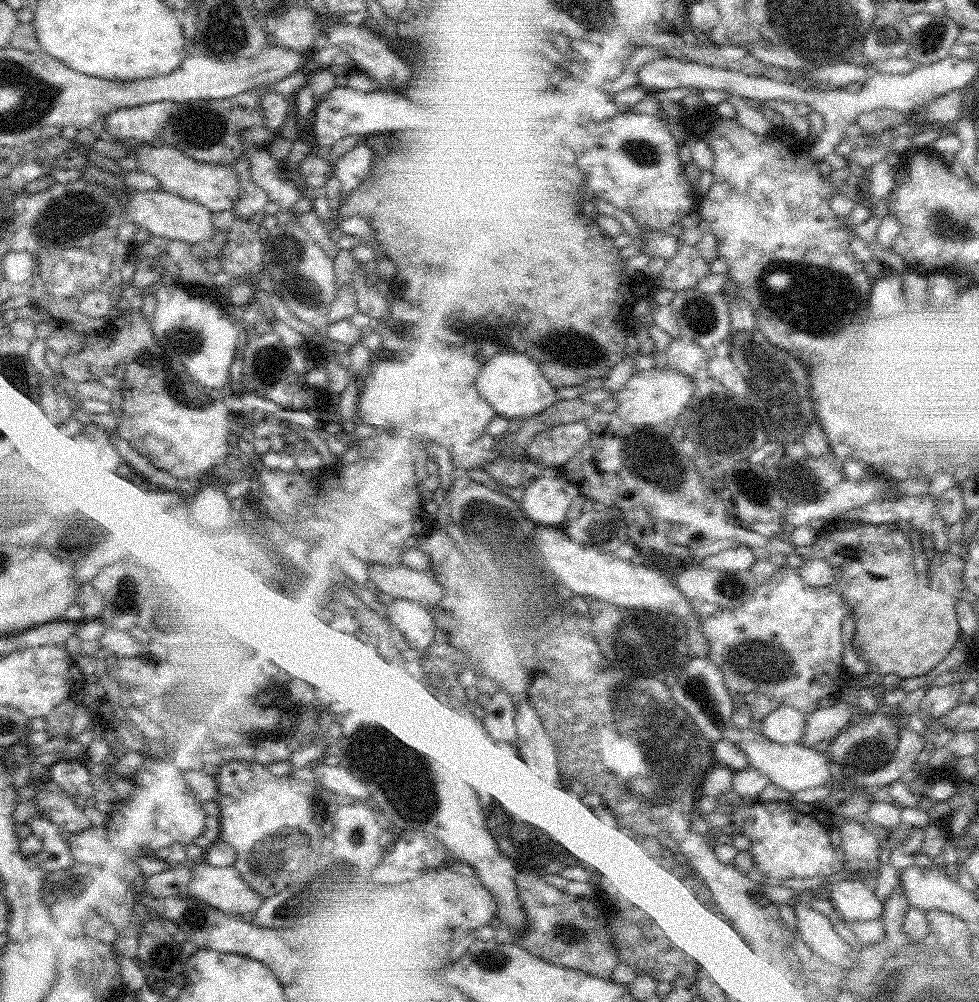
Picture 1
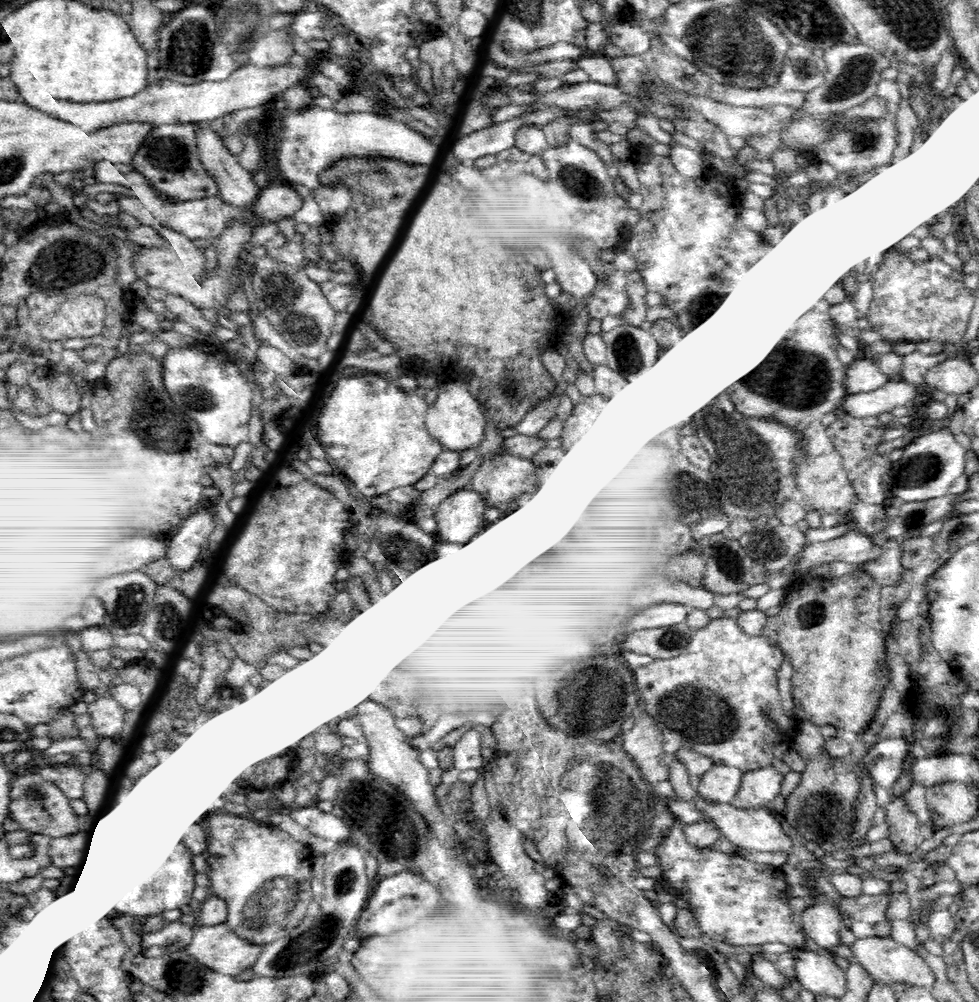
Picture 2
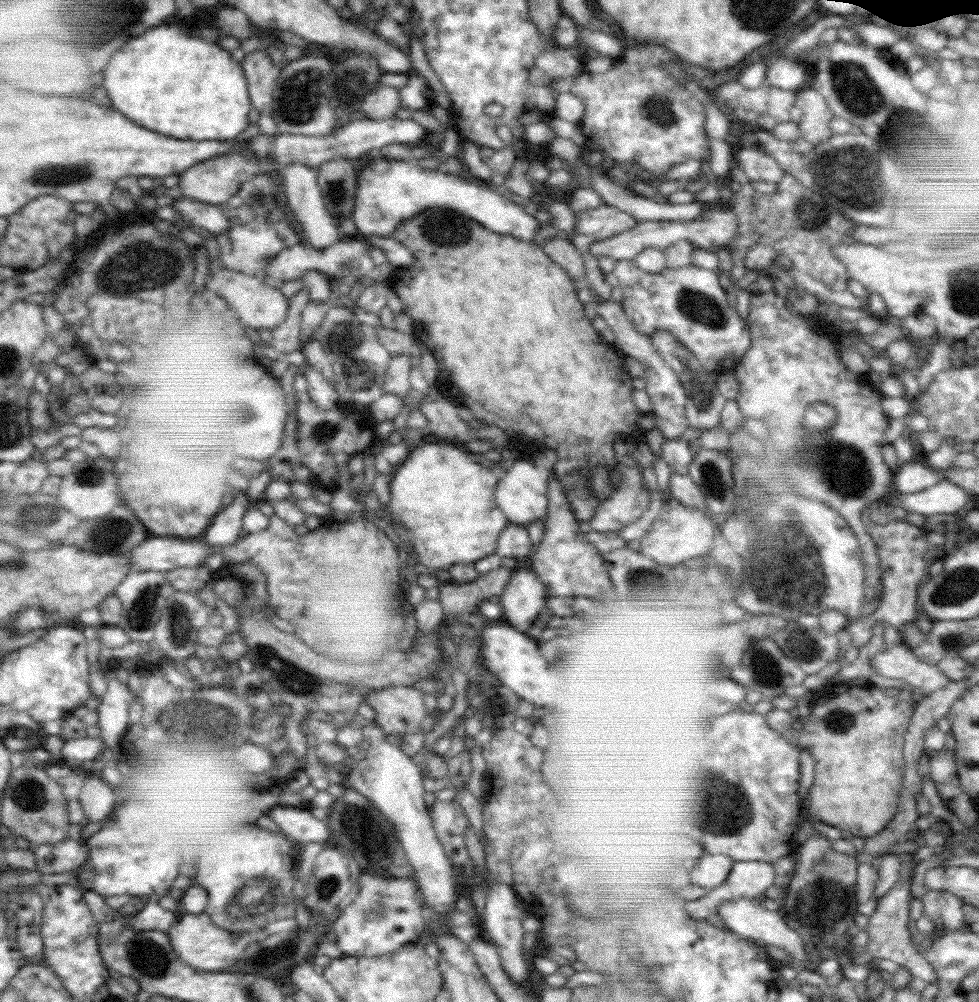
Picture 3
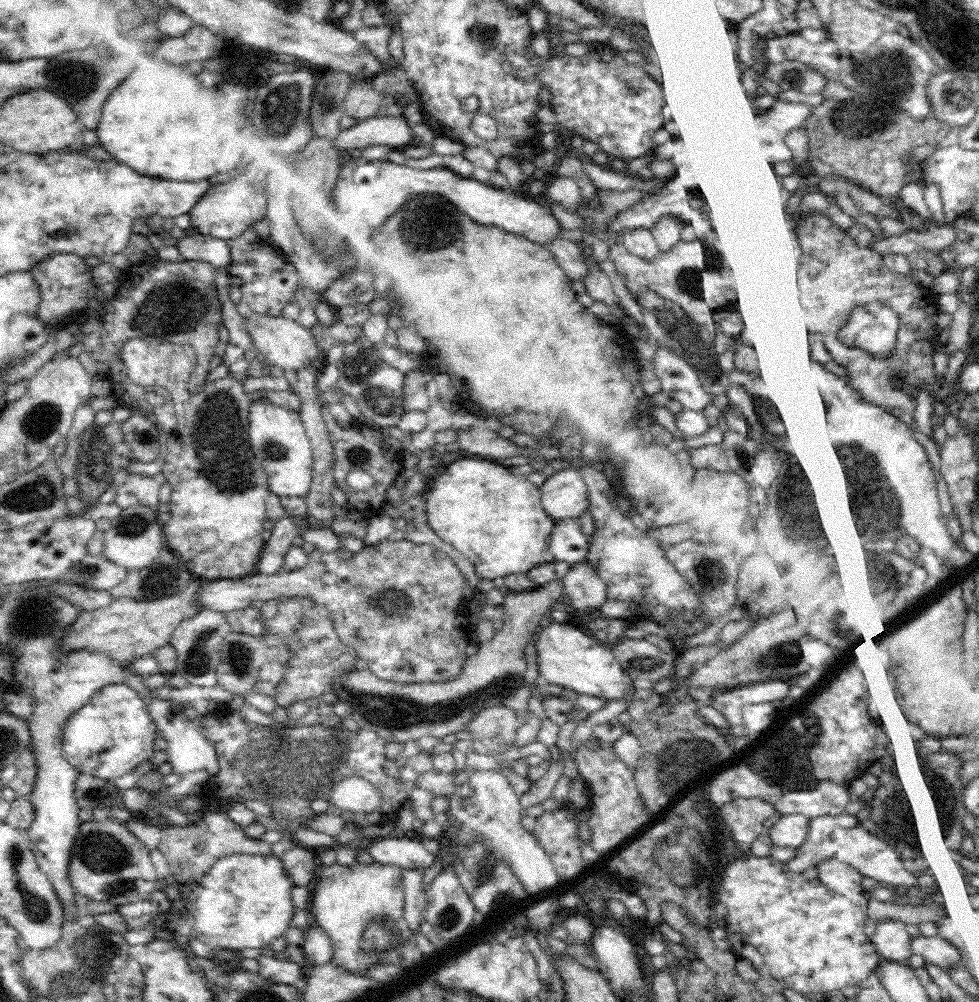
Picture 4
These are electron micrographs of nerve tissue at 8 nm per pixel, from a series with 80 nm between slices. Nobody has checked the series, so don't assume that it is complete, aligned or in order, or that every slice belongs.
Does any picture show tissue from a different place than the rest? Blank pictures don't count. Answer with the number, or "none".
none

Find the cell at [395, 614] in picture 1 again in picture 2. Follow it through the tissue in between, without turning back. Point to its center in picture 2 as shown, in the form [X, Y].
[393, 760]

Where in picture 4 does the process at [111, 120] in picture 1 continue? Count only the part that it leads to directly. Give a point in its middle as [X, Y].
[229, 211]

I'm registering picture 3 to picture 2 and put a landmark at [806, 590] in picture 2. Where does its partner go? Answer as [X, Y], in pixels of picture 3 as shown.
[835, 699]

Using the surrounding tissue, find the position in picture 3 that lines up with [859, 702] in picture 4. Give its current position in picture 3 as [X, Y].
[794, 792]

